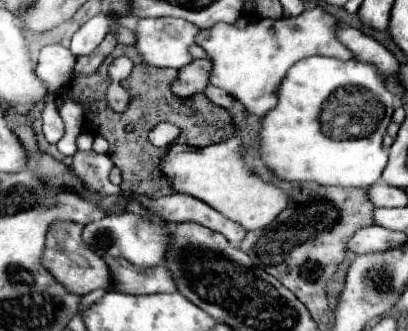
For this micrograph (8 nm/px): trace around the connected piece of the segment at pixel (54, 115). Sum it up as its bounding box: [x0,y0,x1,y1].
[42,93,64,143]

